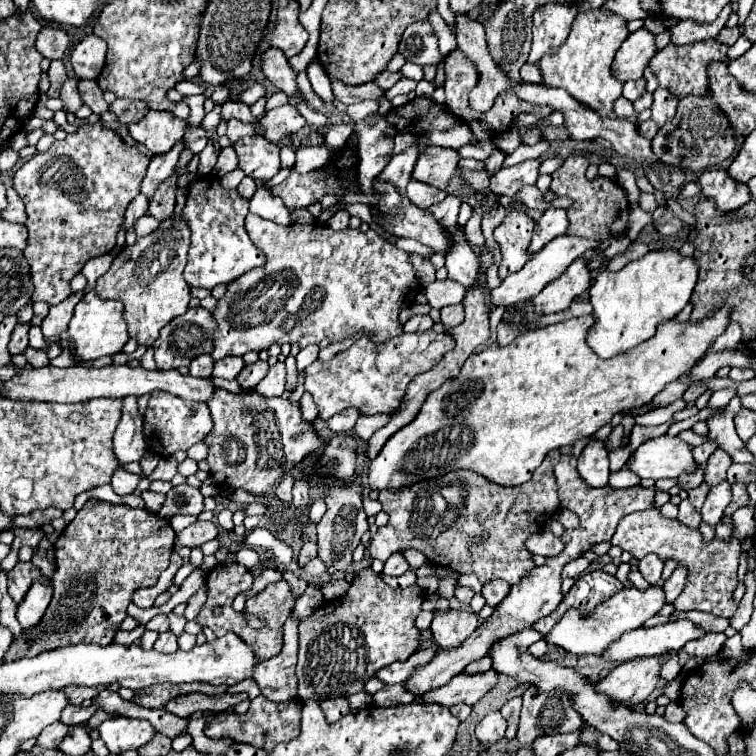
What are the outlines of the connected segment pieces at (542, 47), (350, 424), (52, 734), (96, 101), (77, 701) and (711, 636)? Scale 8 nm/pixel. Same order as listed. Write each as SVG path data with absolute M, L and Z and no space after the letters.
M546 3L534 11L534 39L532 39L532 51L528 57L530 65L538 65L538 61L546 53L554 53L562 41L566 41L570 33L570 25L574 17L578 15L576 3L570 5L558 5L558 3Z
M344 409L344 411L336 413L334 417L330 417L330 419L328 419L328 425L330 425L330 429L336 431L336 433L350 433L350 431L354 429L358 417L360 417L358 409Z
M56 721L54 725L48 725L40 735L38 735L38 745L40 747L58 747L62 743L62 737L66 737L66 733L70 733L70 729L74 727L68 727L68 725L62 725L60 721Z
M80 79L80 97L82 101L96 113L96 115L102 115L104 111L108 111L108 103L104 101L102 97L102 89L98 87L96 81L86 81L86 79Z
M66 687L66 689L62 689L62 691L66 693L68 703L72 703L72 705L82 705L82 701L94 699L96 693L102 691L102 689L106 689L106 687Z
M706 633L706 635L700 637L700 639L688 641L688 643L684 645L684 649L686 649L686 653L692 655L692 657L706 659L706 657L718 653L724 641L726 641L726 635L724 635L724 633Z

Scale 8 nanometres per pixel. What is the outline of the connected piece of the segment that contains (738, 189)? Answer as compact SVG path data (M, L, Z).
M708 169L698 177L696 183L702 189L702 197L712 199L720 211L738 209L752 199L748 187L728 177L724 169Z

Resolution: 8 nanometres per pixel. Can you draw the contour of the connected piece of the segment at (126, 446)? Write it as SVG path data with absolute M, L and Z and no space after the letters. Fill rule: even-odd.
M136 397L124 399L124 413L120 419L120 425L114 433L114 453L120 461L120 465L130 461L140 461L146 453L146 441L142 433L142 417L138 415Z

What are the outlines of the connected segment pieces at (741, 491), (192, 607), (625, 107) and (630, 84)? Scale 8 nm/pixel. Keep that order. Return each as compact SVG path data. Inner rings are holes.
M734 483L732 485L732 501L730 501L730 505L726 507L726 513L724 515L732 515L736 509L740 509L740 507L744 507L744 505L748 505L750 503L750 497L748 497L748 491L746 491L746 485L744 483Z
M202 585L190 599L188 599L188 607L184 611L184 617L186 619L196 619L196 615L200 613L202 605L206 603L206 597L208 597L208 591L206 591L206 585Z
M618 97L614 101L614 113L616 117L620 119L634 119L636 117L636 111L634 111L634 105L630 101L626 101L624 97Z
M636 79L636 81L626 81L624 83L624 97L630 101L636 101L638 97L642 97L646 93L646 79Z

